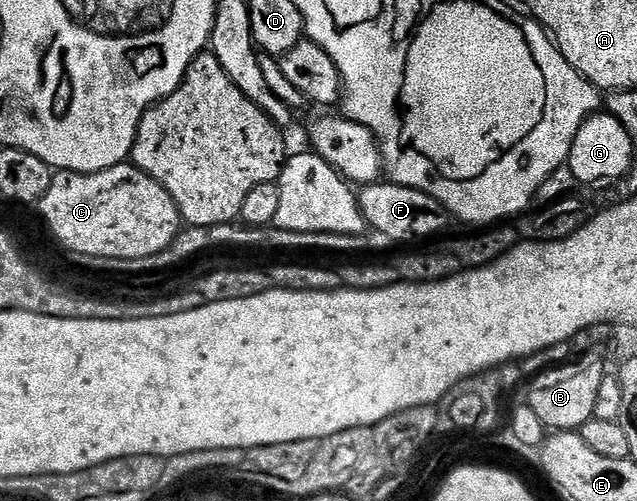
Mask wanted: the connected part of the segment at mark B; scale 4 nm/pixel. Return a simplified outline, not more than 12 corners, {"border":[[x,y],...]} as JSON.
{"border":[[583,356],[529,383],[528,405],[550,432],[595,418],[606,366]]}

